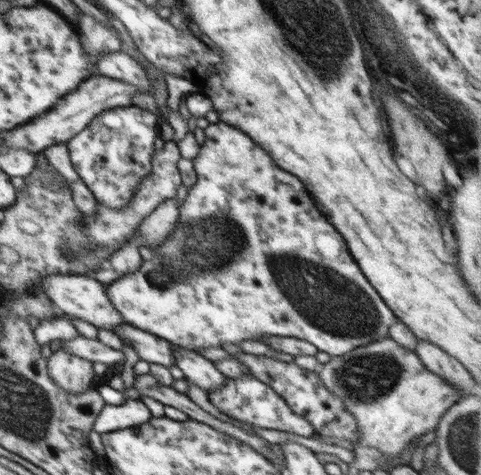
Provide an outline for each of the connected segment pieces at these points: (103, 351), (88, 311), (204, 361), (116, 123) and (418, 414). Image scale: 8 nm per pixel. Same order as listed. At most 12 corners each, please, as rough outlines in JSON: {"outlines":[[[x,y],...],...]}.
{"outlines":[[[96,339],[60,340],[66,350],[106,365],[124,363],[124,353]],[[44,276],[53,304],[106,331],[124,324],[106,284],[89,276]],[[174,345],[184,378],[206,393],[225,376],[211,360]],[[102,112],[66,142],[96,202],[122,209],[152,171],[159,116]],[[389,336],[317,370],[357,444],[401,456],[464,396]]]}

